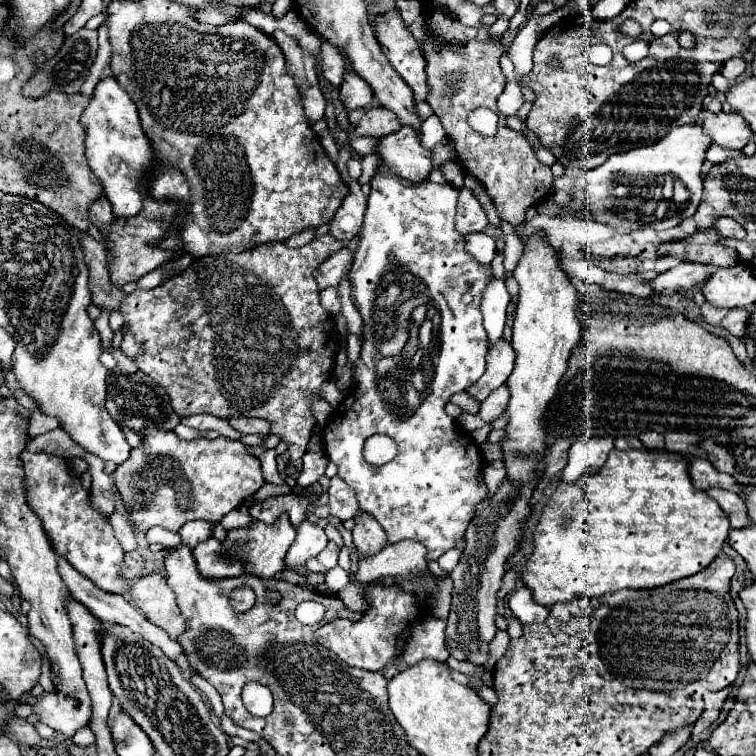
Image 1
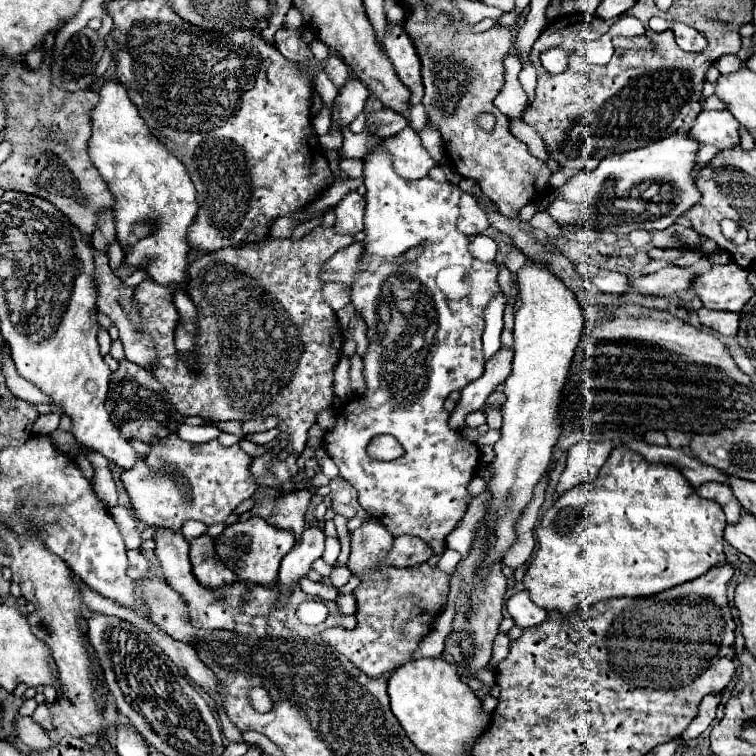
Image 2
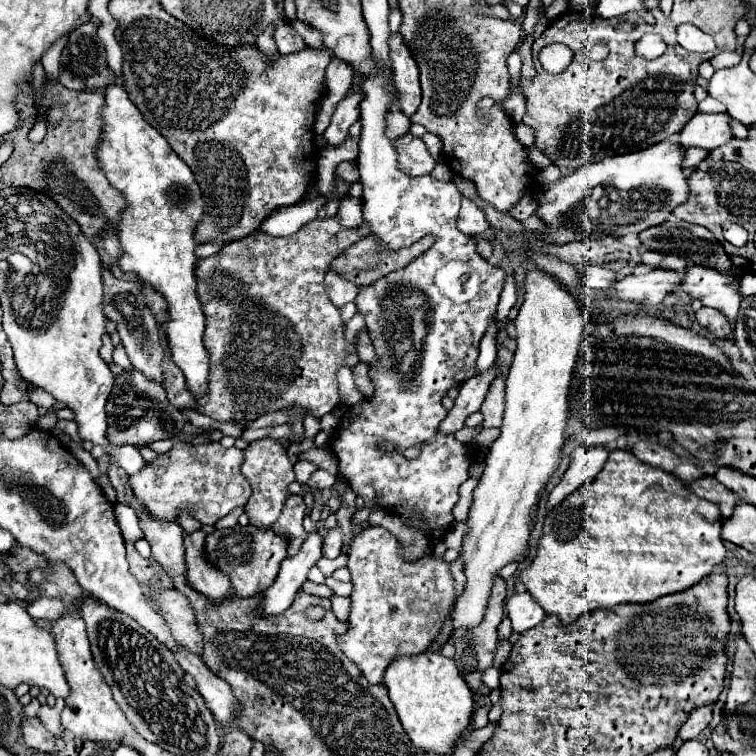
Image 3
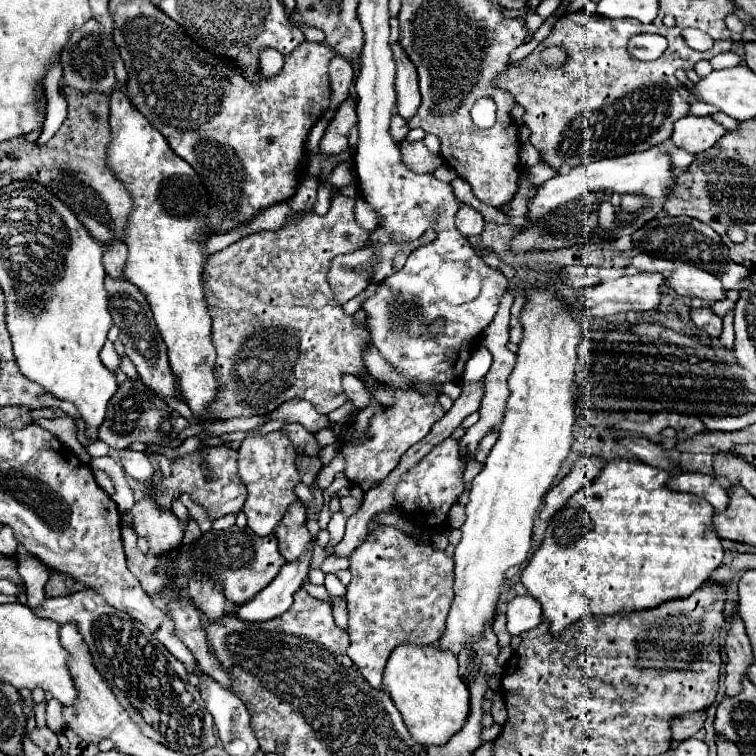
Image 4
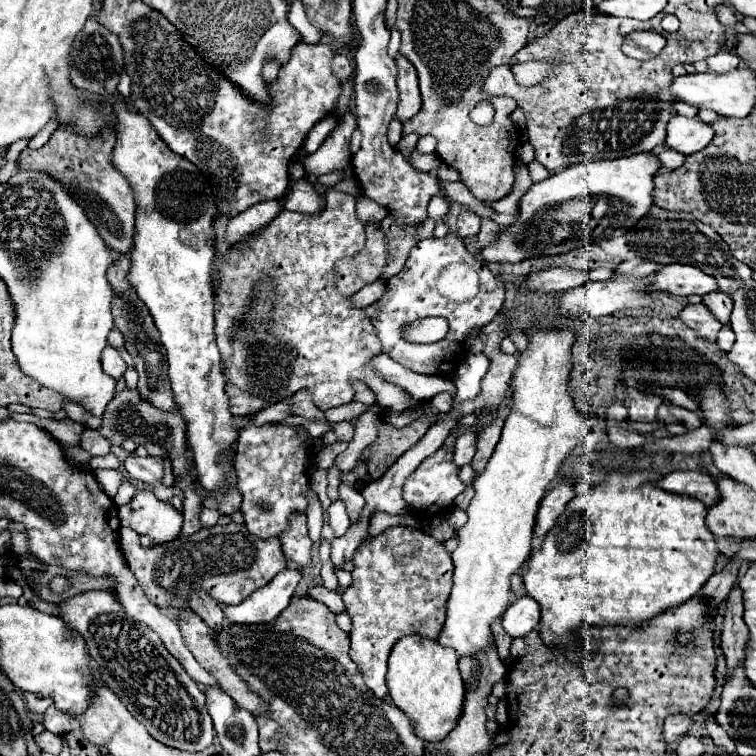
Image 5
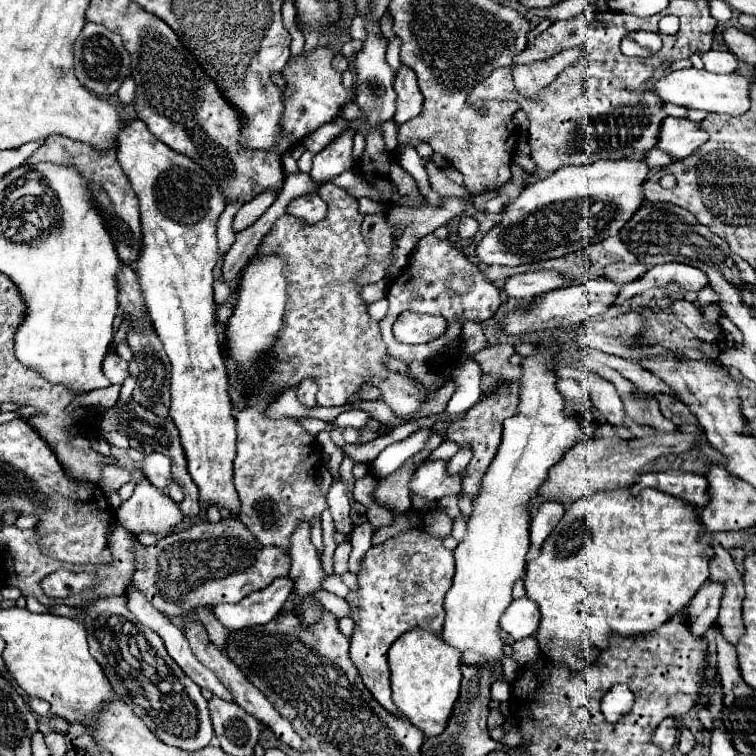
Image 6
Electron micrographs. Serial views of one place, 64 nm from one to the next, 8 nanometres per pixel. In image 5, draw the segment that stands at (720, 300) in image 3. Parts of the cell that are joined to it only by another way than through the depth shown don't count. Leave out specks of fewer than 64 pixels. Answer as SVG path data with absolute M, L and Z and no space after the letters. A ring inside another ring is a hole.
M668 264L662 266L658 274L654 274L654 282L650 284L652 290L664 290L676 296L690 296L690 294L710 294L718 292L718 284L712 276L702 272L696 266L686 264ZM723 326L718 333L716 342L722 351L728 352L735 342L735 334L732 328Z

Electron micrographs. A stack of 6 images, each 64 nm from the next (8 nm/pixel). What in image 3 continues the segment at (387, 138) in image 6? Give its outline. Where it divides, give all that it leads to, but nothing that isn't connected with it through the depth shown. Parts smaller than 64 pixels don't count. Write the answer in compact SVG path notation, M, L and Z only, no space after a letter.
M388 112L388 138L390 140L396 140L400 136L404 136L410 128L410 118L404 116L402 112Z

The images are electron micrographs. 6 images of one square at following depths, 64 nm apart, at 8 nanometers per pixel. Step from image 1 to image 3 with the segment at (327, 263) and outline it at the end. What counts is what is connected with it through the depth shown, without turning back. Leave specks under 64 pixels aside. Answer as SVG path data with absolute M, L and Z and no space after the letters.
M366 236L360 242L356 242L352 248L348 248L348 252L342 252L340 256L336 256L336 260L330 264L330 268L336 268L336 272L340 276L344 276L346 280L352 280L356 284L370 284L380 276L386 276L392 270L400 270L406 264L410 264L412 260L416 260L416 256L420 256L422 252L426 252L432 246L434 238L432 236L424 236L422 240L414 242L412 246L400 248L396 252L376 252L376 238L374 236Z

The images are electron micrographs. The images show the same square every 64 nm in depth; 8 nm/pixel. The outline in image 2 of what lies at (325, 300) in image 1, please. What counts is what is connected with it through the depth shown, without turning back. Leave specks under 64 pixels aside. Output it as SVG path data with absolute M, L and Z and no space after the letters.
M328 282L322 288L322 296L324 296L324 300L328 300L328 304L332 306L332 310L338 312L340 308L344 308L350 302L350 288L346 288L344 284Z

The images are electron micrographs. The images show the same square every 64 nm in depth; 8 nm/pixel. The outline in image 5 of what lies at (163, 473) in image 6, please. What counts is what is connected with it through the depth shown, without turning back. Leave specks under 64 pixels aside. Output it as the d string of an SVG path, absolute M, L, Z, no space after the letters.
M128 454L128 458L124 460L124 470L144 482L144 484L154 484L158 480L162 480L162 472L164 472L164 458L154 458L154 456L138 456L138 454Z

